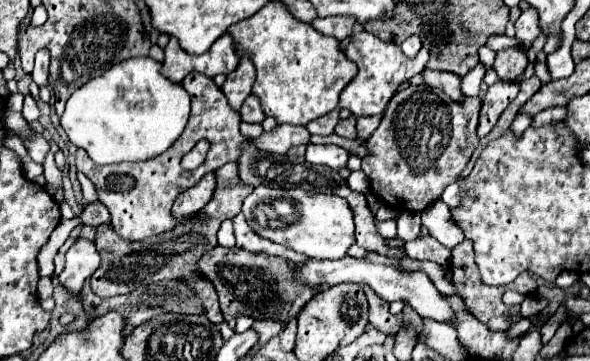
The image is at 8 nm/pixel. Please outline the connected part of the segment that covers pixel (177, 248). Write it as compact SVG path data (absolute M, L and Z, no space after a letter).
M230 162L224 168L216 170L216 190L214 190L212 200L204 206L204 210L200 210L196 214L196 218L192 218L192 220L188 220L184 224L178 224L174 230L158 234L156 238L146 238L146 240L140 240L140 242L130 242L130 240L120 238L112 230L110 224L100 224L96 228L96 250L102 256L102 264L100 264L100 268L90 278L94 294L98 294L100 298L110 298L110 296L132 292L136 288L136 282L184 280L186 286L202 300L202 310L204 310L206 318L212 324L220 324L224 320L224 316L220 312L218 294L216 294L212 282L200 276L198 258L218 244L216 232L218 232L220 224L224 220L228 220L228 218L234 218L240 212L242 200L252 190L254 190L252 186L246 186L238 178L236 162Z

